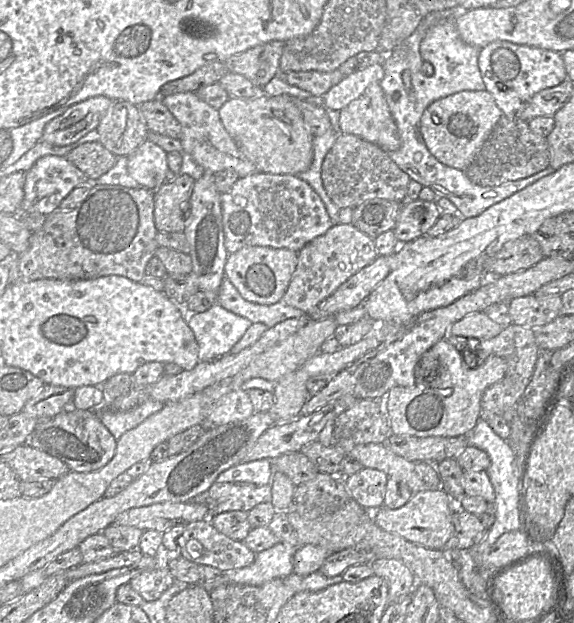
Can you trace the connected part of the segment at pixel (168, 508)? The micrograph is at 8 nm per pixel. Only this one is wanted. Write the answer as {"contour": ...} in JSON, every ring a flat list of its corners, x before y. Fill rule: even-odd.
{"contour":[[193,501,160,502,128,509,120,513,112,524,163,533,176,525,187,525,209,517,210,512,203,504]]}

